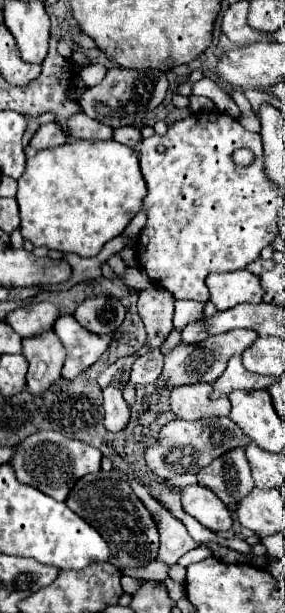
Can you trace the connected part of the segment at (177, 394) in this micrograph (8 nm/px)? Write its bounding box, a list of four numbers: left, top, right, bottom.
[169,383,231,421]

